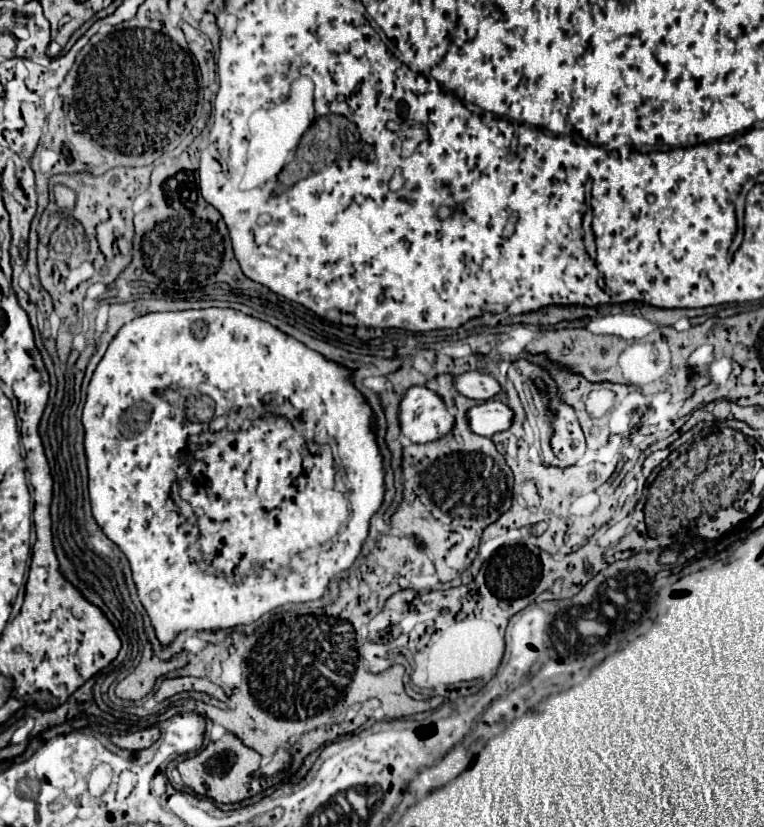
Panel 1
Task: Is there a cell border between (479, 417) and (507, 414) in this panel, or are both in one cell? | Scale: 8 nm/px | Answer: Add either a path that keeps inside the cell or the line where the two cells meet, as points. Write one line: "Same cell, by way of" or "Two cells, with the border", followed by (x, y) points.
Same cell, by way of (493, 416)

